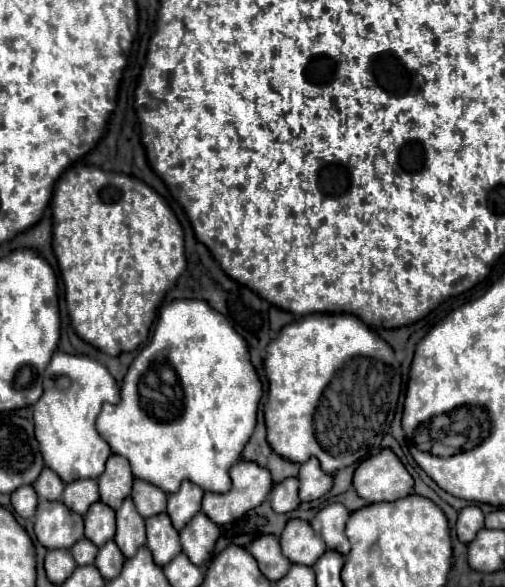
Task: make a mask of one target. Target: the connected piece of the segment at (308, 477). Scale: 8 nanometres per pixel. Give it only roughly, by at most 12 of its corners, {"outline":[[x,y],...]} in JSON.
{"outline":[[317,458],[299,468],[299,498],[311,502],[333,486]]}

